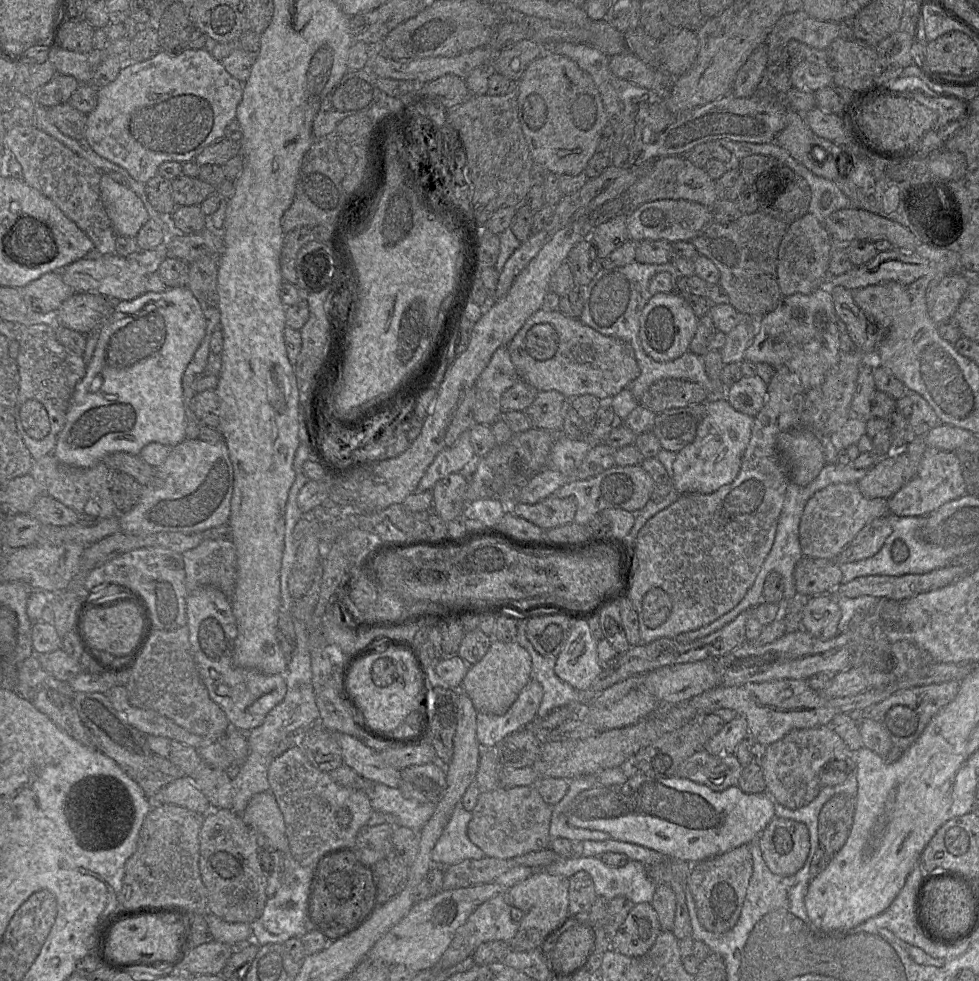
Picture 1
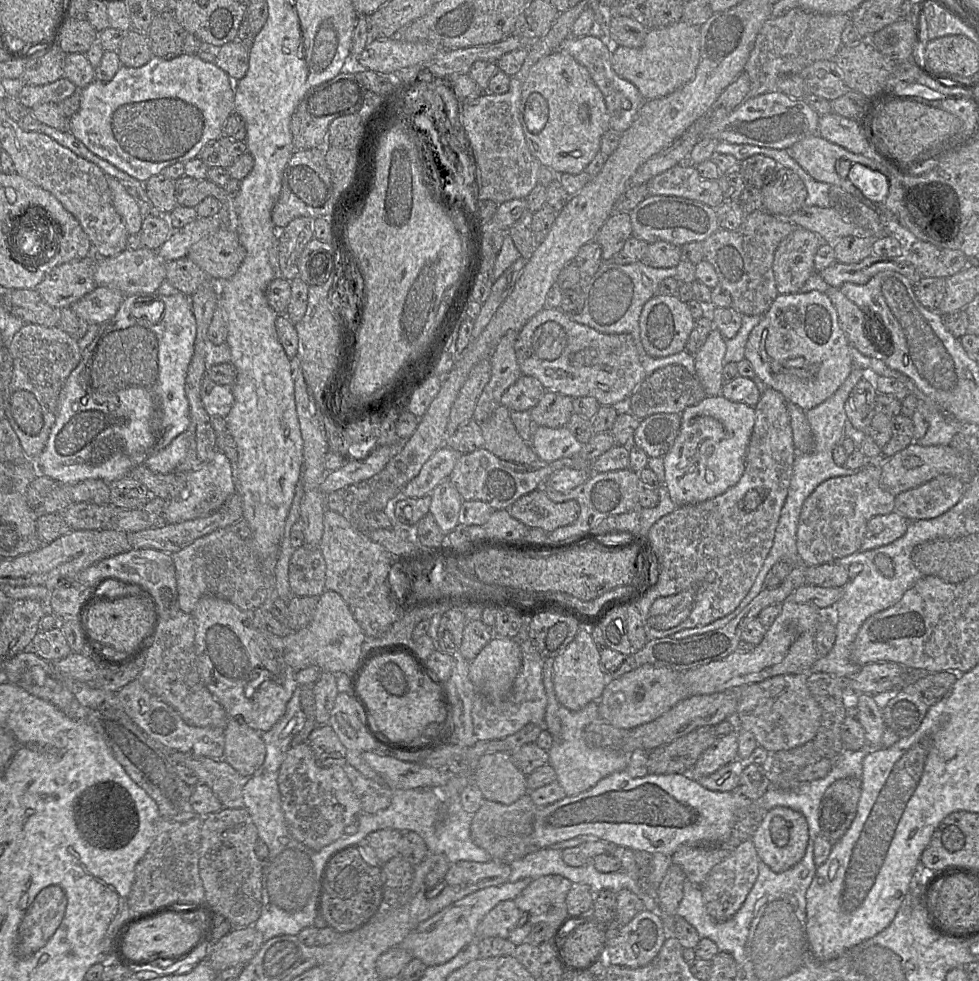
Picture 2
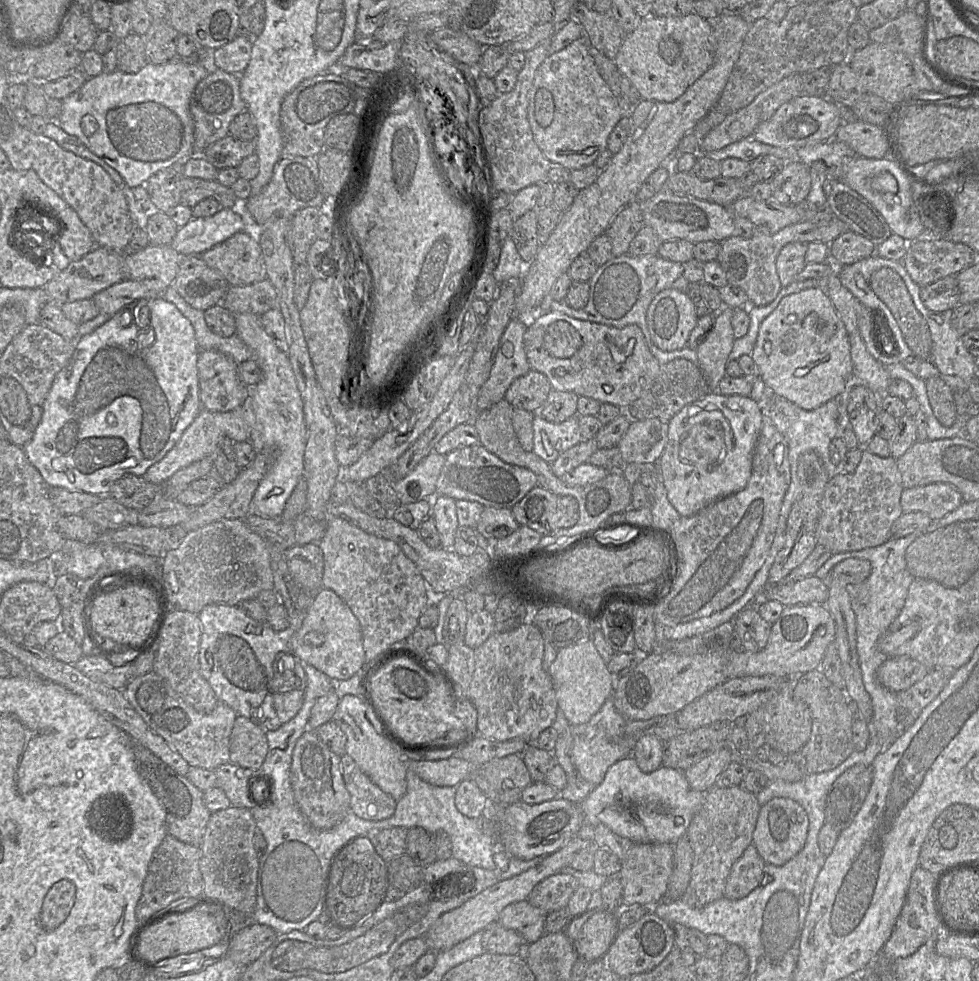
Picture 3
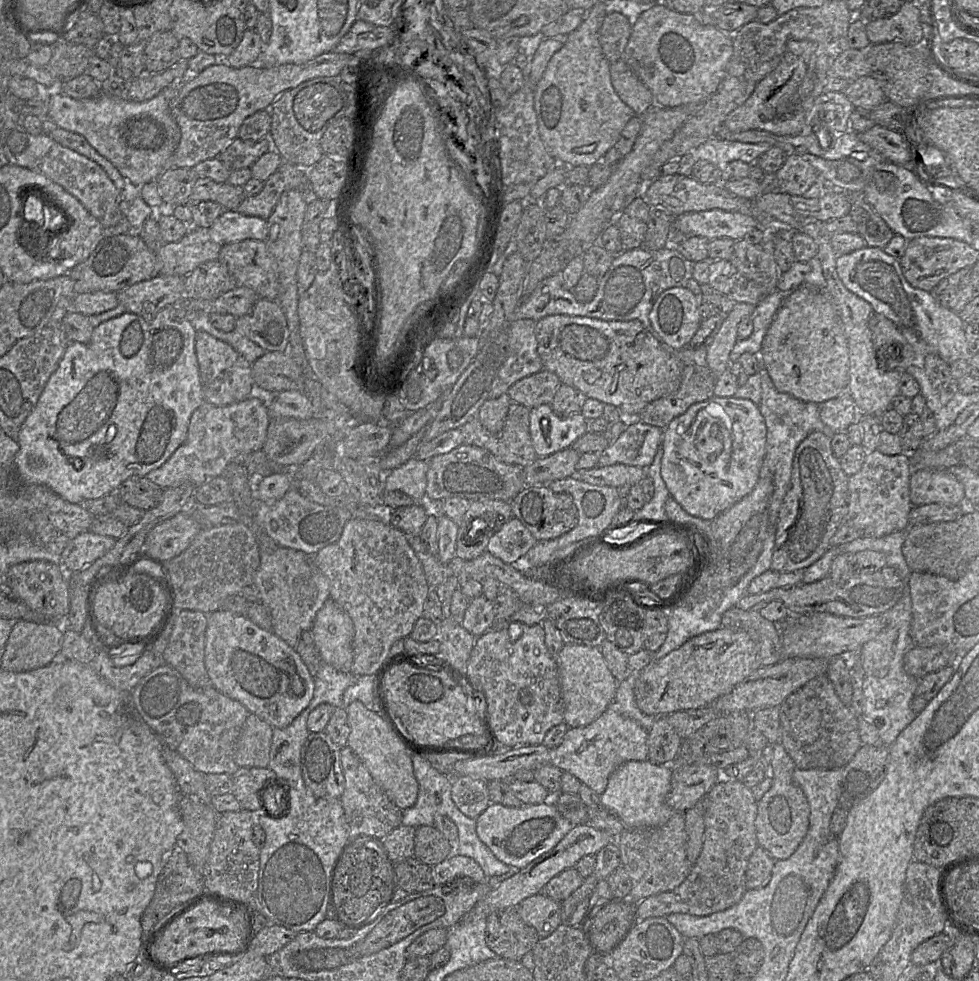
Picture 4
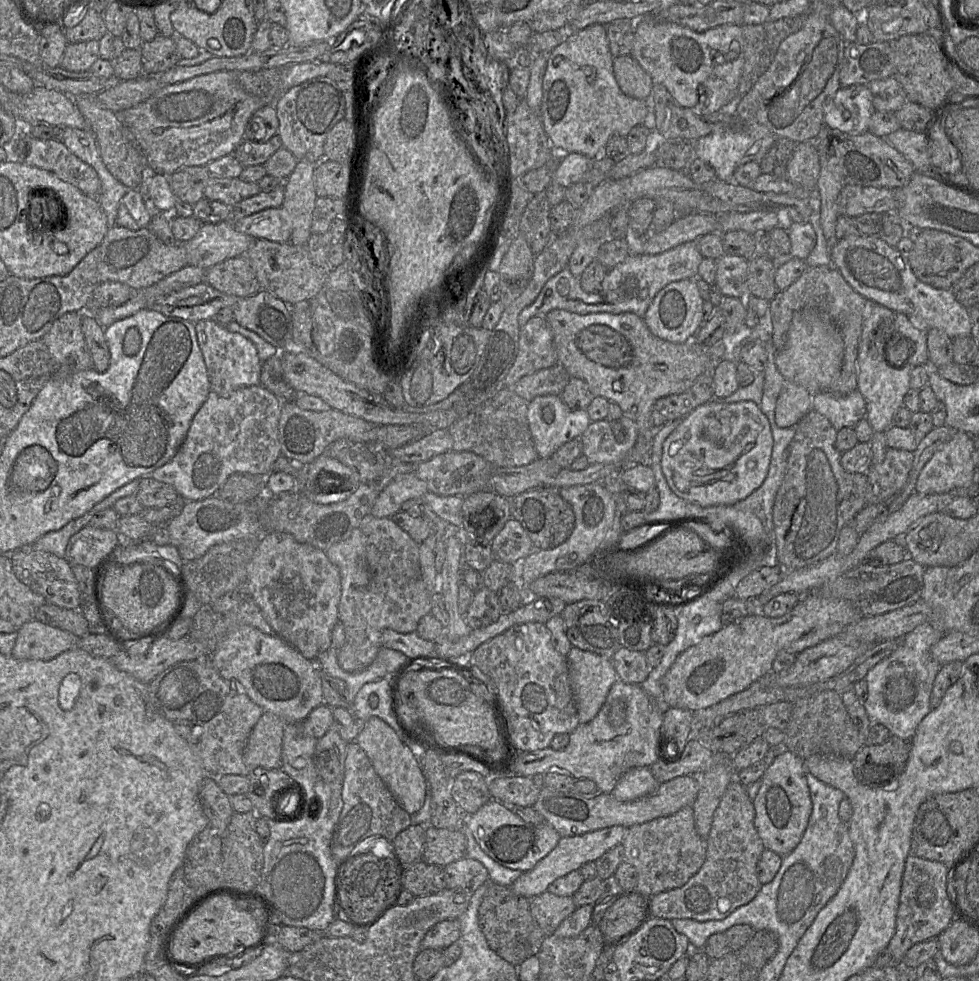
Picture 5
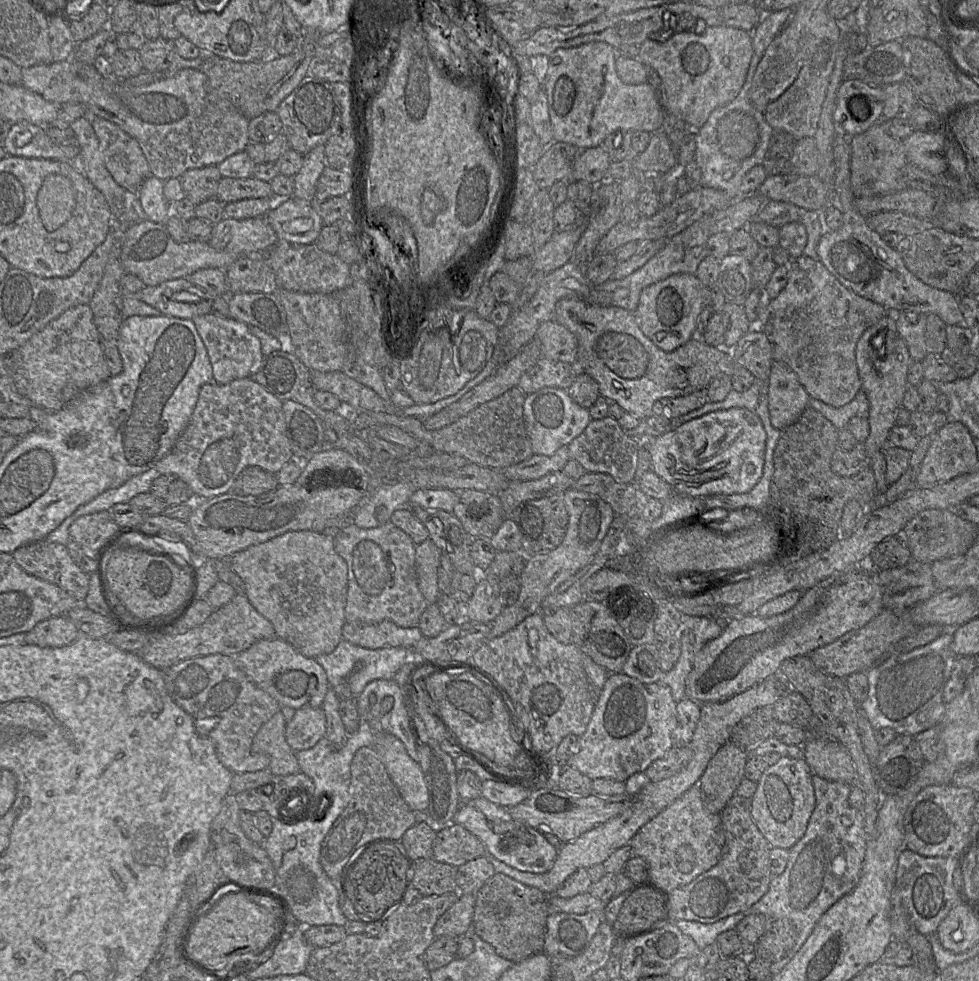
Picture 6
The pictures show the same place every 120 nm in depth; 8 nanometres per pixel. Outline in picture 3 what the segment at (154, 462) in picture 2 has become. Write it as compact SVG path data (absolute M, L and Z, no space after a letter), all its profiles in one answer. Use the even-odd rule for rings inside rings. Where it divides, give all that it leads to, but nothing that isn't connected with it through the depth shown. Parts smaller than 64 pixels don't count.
M251 403L244 404L228 412L211 412L202 409L191 425L184 431L176 445L162 460L152 465L142 477L159 487L180 469L214 453L221 438L228 437L234 442L249 441L252 427L253 411Z

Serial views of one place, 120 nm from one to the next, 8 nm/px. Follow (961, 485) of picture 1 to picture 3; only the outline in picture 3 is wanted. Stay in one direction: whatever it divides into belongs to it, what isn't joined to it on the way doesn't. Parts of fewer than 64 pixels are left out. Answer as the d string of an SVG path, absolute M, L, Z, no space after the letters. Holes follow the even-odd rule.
M936 482L905 488L900 503L904 513L920 511L933 520L939 520L958 509L963 503L963 496L951 484Z

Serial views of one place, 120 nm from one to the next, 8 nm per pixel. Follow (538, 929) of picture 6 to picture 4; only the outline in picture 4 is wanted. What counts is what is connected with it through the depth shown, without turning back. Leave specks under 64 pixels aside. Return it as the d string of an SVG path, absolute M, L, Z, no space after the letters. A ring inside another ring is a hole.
M516 907L491 912L486 918L486 943L498 957L520 961L539 941L537 931L519 915Z

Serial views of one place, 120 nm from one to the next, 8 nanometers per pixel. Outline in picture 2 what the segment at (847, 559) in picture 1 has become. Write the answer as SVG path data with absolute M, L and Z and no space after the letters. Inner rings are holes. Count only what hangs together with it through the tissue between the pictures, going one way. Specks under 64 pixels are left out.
M896 512L872 517L866 525L859 551L872 550L897 540L905 534L909 522Z

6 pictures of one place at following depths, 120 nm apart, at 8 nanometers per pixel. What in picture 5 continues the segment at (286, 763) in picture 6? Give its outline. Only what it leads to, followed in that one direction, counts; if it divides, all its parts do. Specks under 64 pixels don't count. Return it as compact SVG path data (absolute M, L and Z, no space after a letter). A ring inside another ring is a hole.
M264 712L247 739L243 750L244 763L265 769L281 769L285 723L274 713Z

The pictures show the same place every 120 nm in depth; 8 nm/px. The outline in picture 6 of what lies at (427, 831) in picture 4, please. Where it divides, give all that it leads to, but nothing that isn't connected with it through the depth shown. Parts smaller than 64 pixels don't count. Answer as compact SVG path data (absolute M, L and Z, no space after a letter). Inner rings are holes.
M454 822L436 832L432 858L459 867L486 853L485 845L474 834Z

